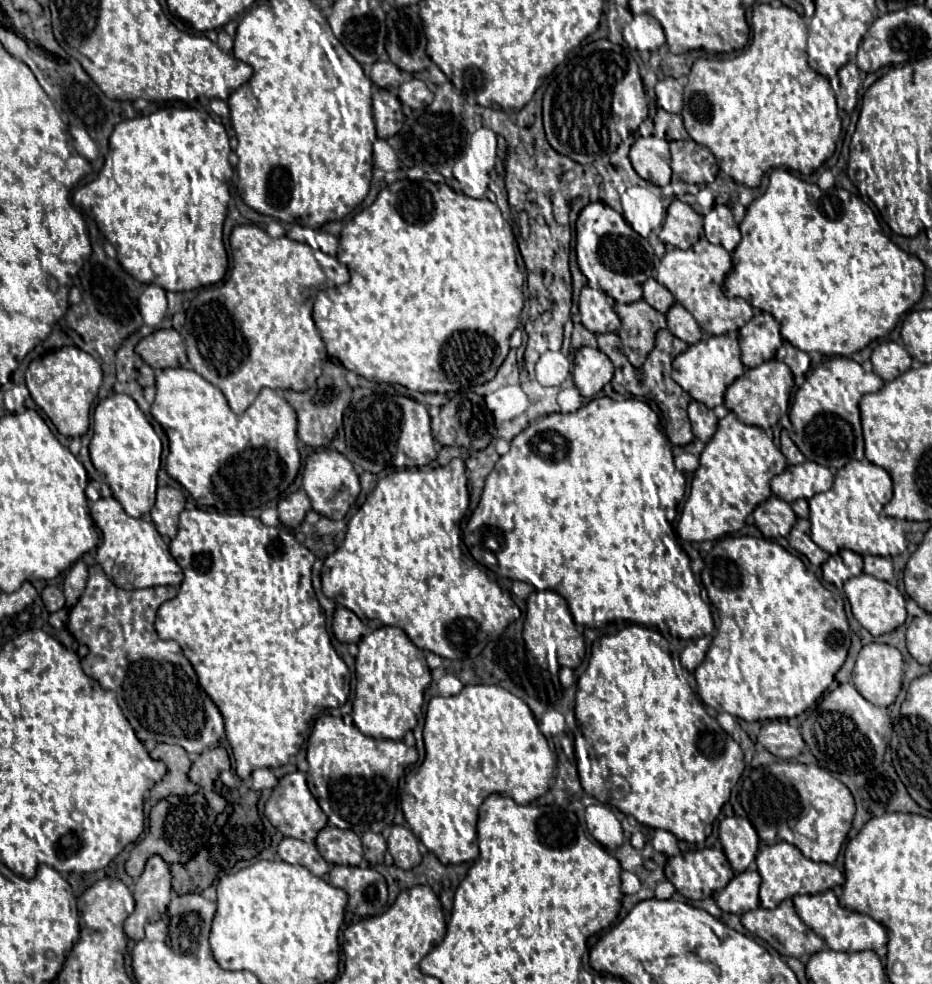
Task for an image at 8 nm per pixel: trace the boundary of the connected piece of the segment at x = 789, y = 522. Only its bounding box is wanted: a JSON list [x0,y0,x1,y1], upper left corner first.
[754,497,798,539]

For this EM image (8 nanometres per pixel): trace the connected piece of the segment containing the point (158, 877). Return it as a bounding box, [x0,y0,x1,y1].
[124,855,170,941]

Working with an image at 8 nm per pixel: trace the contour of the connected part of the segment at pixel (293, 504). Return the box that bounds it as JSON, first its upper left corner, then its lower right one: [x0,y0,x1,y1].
[278,491,312,529]

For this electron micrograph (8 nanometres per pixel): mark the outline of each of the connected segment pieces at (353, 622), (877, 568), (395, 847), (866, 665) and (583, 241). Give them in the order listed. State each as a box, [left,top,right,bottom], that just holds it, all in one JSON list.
[[332,607,370,643],[864,557,894,581],[388,825,422,869],[852,643,902,707],[576,203,652,303]]

